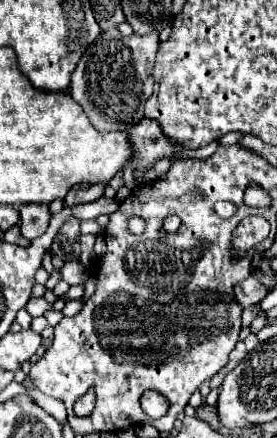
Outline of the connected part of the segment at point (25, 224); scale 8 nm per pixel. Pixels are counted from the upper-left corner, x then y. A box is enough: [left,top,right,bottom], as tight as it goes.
[19,203,51,241]

